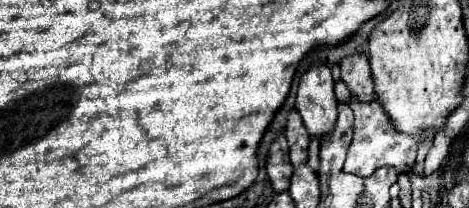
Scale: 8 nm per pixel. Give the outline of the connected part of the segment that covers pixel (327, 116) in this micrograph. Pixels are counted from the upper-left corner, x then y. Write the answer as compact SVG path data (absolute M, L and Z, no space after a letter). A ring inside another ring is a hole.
M316 65L308 69L300 81L296 111L312 137L326 137L334 131L338 117L338 101L334 95L334 81L330 69Z

